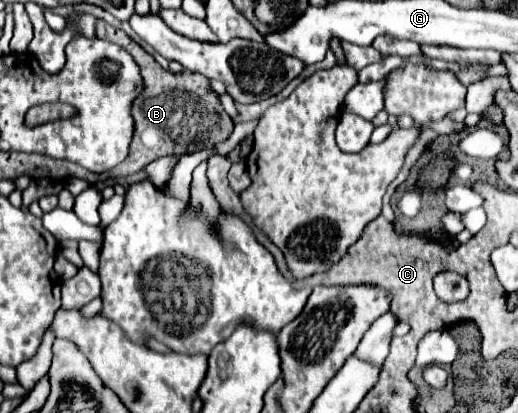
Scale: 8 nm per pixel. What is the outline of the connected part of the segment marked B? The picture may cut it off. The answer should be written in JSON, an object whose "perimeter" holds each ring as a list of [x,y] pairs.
{"perimeter":[[[103,20],[95,24],[95,36],[115,42],[125,48],[137,62],[143,78],[143,90],[133,100],[131,114],[135,120],[135,132],[129,146],[129,156],[115,168],[115,176],[129,176],[139,172],[149,162],[167,154],[193,154],[203,148],[213,148],[215,144],[229,138],[233,130],[231,118],[223,112],[217,94],[209,90],[209,80],[199,74],[181,72],[171,74],[161,68],[155,58],[145,52],[137,42],[133,42],[123,30],[109,26]]]}

